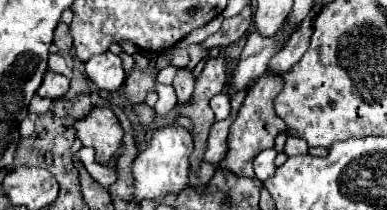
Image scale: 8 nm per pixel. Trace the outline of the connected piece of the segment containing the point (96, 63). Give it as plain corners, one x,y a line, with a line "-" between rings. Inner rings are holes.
104,52
98,56
92,56
86,64
84,70
88,74
88,78
100,88
100,90
108,90
114,92
124,84
124,68
122,68
122,60
118,56
114,56
112,52

